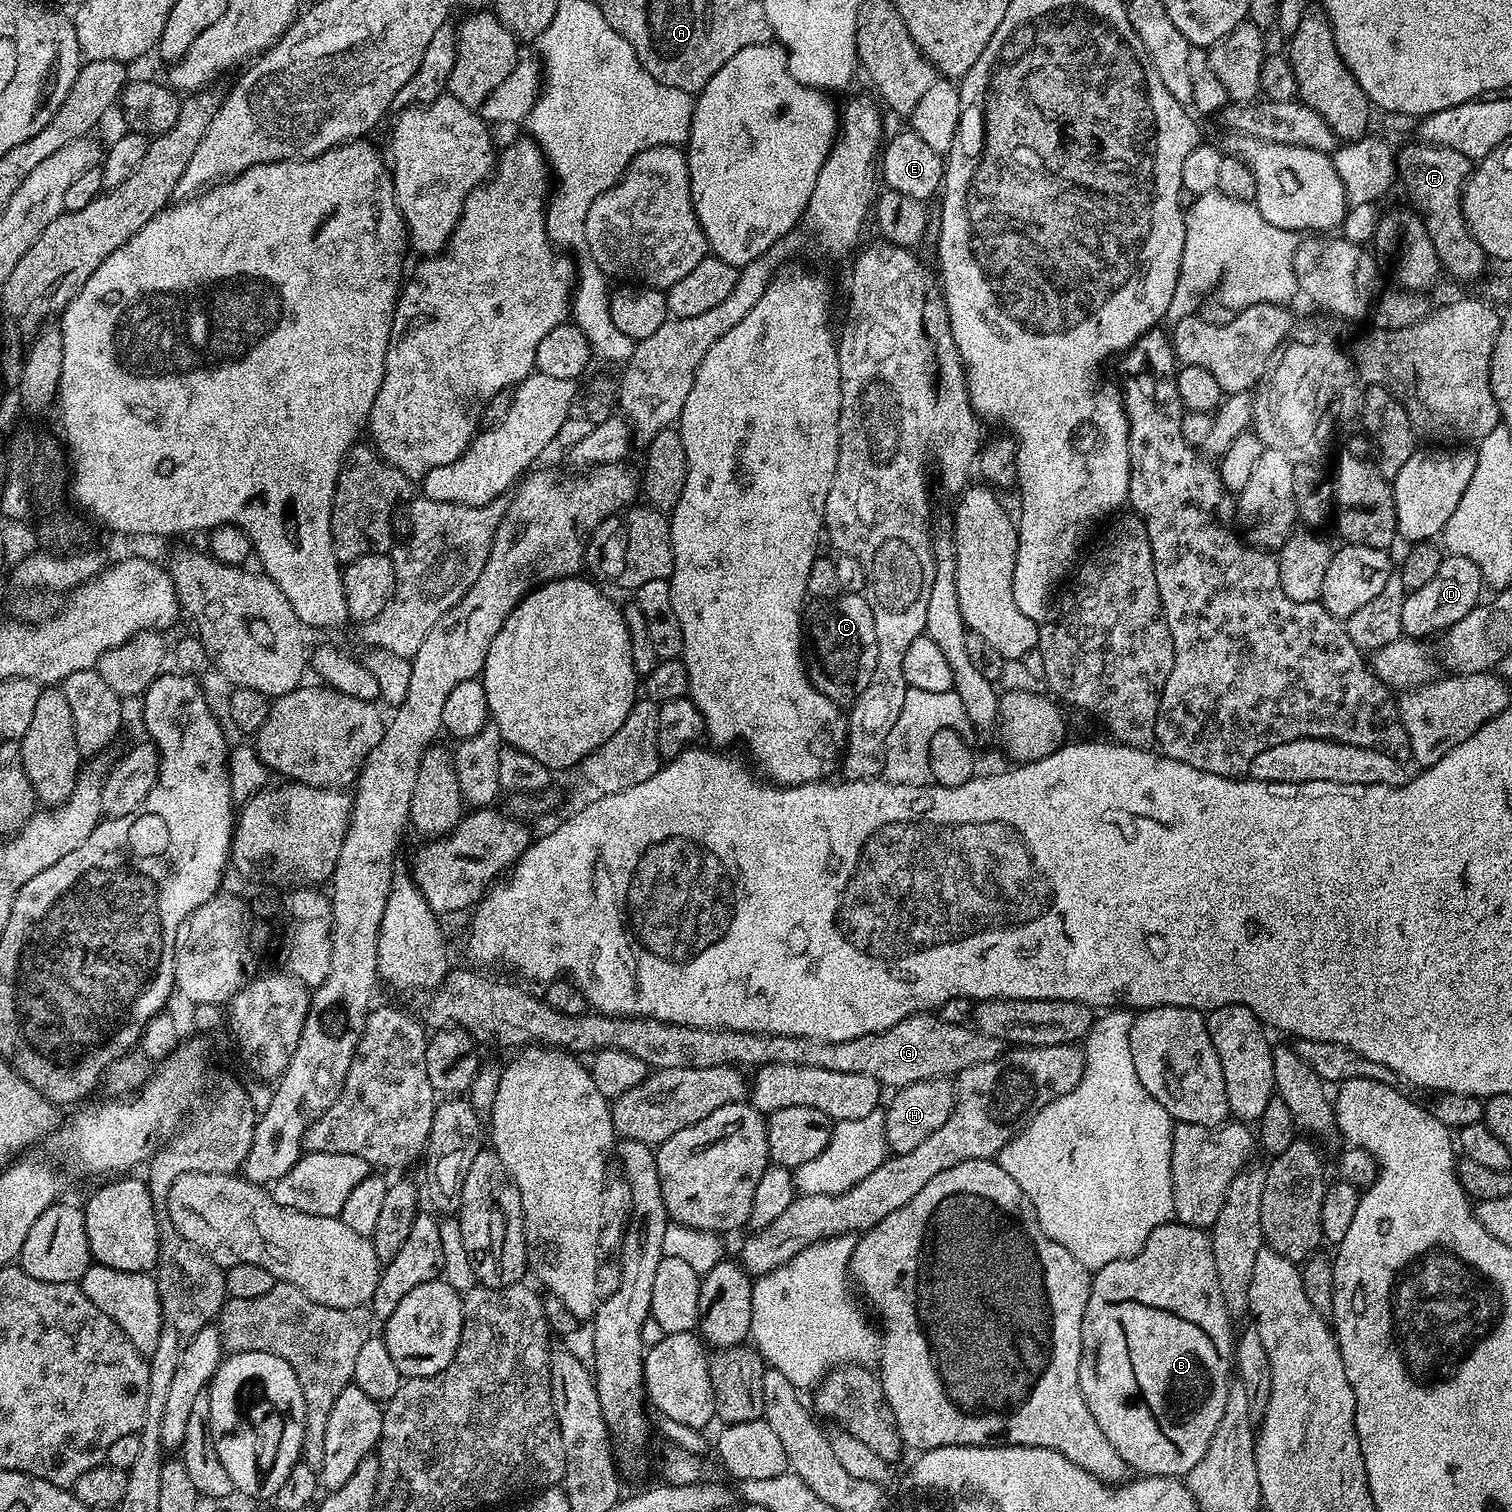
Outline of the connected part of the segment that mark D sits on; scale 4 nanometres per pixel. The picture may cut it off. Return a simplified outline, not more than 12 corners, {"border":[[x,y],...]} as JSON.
{"border":[[1445,555],[1438,574],[1405,595],[1403,635],[1429,638],[1481,603],[1486,578]]}

